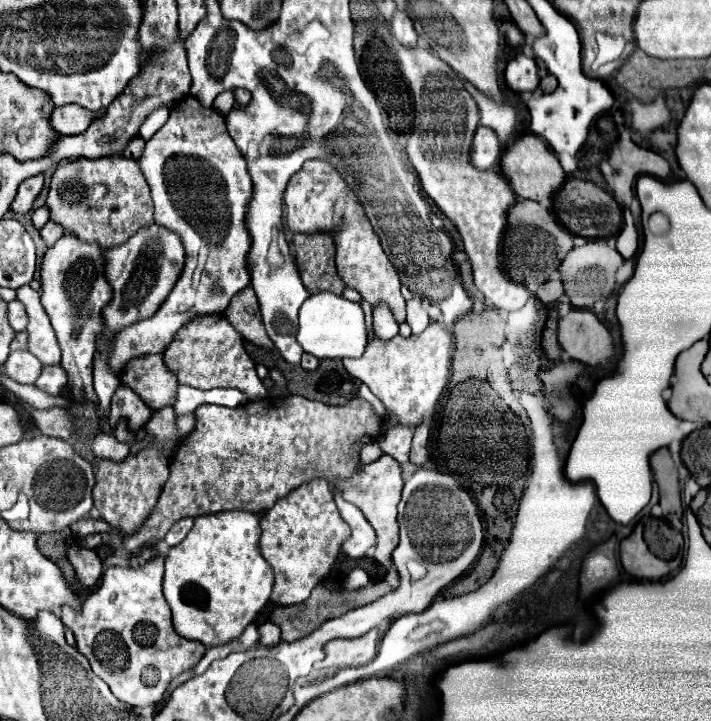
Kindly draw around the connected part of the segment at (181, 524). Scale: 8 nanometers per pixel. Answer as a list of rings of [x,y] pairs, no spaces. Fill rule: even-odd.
[[[184,517],[184,519],[180,519],[178,523],[174,523],[174,527],[166,533],[166,545],[168,547],[172,547],[172,545],[178,545],[184,537],[186,537],[186,533],[192,529],[192,525],[194,525],[194,519],[190,519],[190,517]]]

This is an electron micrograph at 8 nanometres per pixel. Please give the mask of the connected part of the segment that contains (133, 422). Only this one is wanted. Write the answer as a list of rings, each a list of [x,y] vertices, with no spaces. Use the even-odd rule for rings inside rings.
[[[120,385],[112,397],[108,423],[112,429],[116,429],[116,425],[120,421],[126,421],[128,431],[136,433],[138,429],[144,427],[144,423],[150,419],[150,415],[152,415],[152,411],[144,405],[144,401],[132,389]]]

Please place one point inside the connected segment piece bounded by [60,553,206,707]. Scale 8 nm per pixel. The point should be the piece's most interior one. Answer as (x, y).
(124, 629)

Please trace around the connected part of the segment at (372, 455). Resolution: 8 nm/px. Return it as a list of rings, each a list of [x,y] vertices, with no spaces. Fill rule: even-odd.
[[[368,443],[362,447],[362,463],[370,463],[370,461],[376,461],[376,457],[382,455],[382,449],[378,447],[378,443]]]

